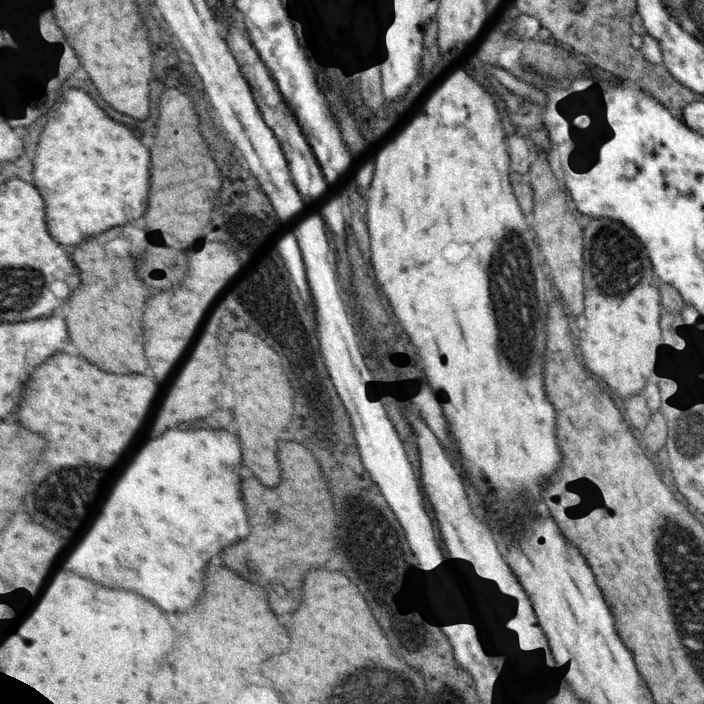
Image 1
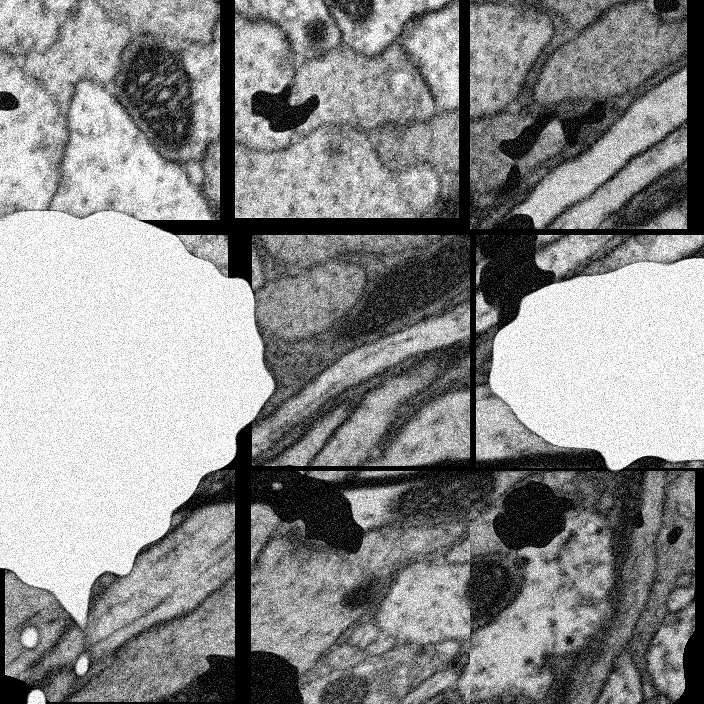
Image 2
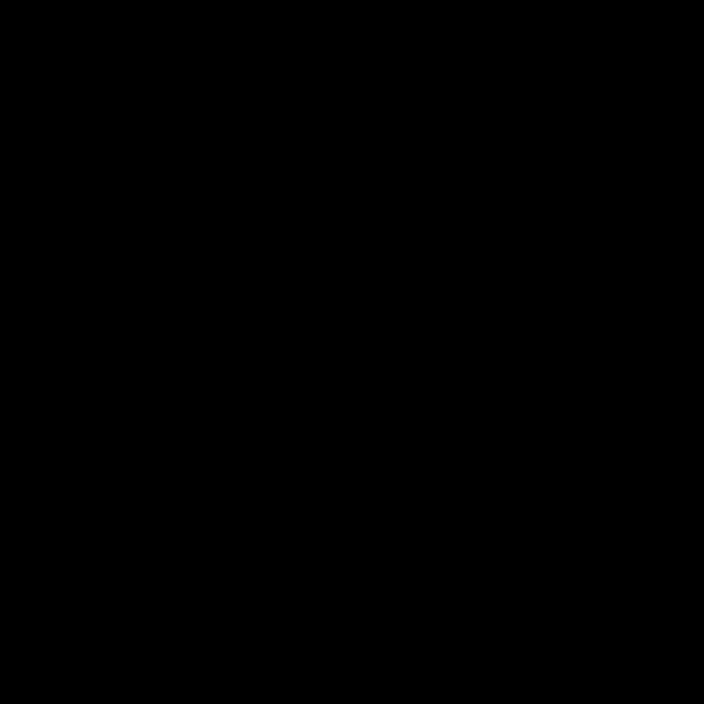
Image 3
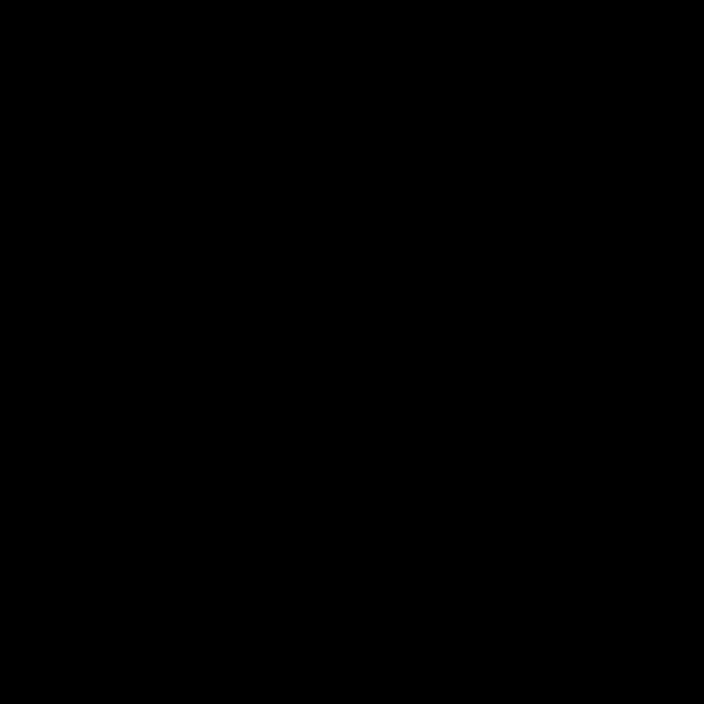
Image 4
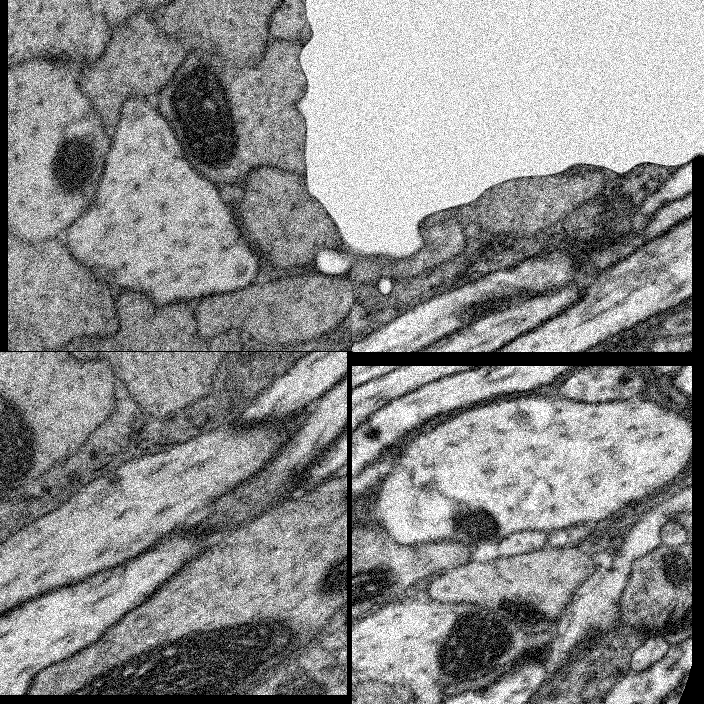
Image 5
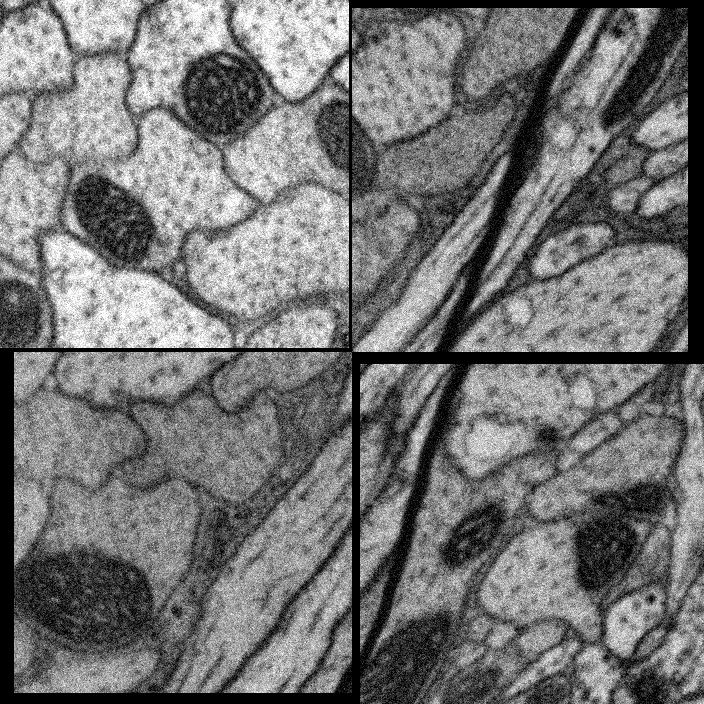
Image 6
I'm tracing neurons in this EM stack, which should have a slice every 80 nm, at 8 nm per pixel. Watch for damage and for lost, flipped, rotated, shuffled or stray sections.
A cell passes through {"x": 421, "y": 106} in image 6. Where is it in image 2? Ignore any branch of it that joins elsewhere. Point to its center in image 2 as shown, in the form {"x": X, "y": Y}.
{"x": 477, "y": 59}

